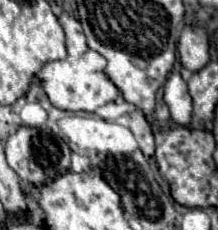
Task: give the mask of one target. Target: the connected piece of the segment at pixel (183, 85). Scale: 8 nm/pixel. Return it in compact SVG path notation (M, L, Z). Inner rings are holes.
M171 73L171 77L165 83L165 103L169 105L171 119L177 125L189 125L191 121L191 109L193 101L187 89L187 81L181 77L181 73Z

